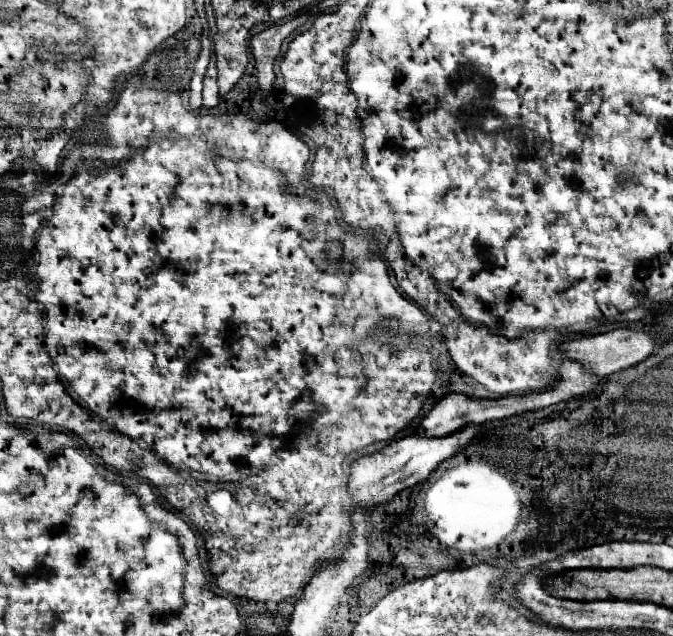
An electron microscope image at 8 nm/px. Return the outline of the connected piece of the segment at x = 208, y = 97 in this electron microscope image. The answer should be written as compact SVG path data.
M211 66L211 70L209 70L207 76L205 76L205 82L203 82L203 106L205 106L205 108L215 108L217 104L219 104L217 78L215 78L213 66Z

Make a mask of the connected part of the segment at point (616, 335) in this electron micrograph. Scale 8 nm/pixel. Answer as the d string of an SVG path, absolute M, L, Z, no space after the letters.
M619 328L619 330L611 330L605 334L597 334L597 336L589 336L589 338L579 338L579 340L569 340L565 344L561 344L561 350L567 352L569 358L581 362L583 366L587 366L589 370L593 370L597 376L609 376L613 372L631 368L639 362L643 362L645 358L649 358L655 350L655 340L641 332L641 330L631 330L631 328Z

